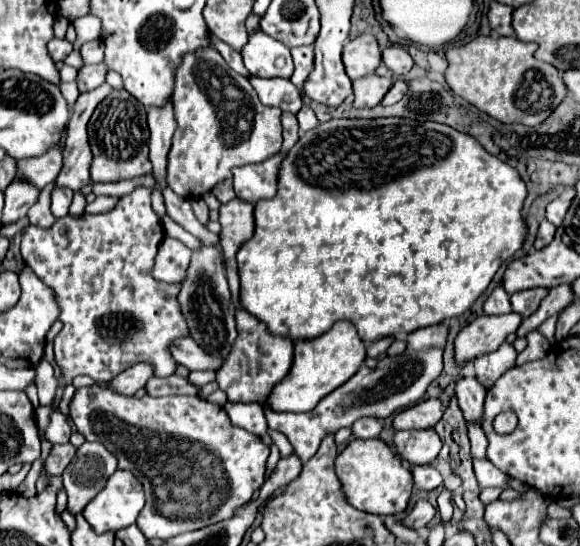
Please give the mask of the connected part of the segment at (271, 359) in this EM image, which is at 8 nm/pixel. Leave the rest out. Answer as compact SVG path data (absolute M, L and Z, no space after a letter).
M239 309L235 313L237 319L237 339L231 347L229 357L225 359L223 367L217 371L219 389L223 389L229 401L265 401L267 393L271 393L273 385L279 383L291 371L294 343L289 337L275 337L267 333L267 325L259 325L251 313Z

